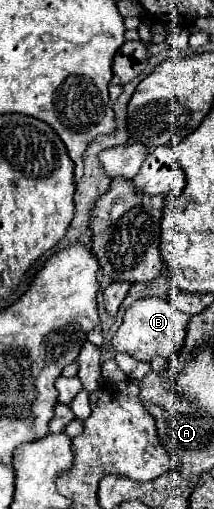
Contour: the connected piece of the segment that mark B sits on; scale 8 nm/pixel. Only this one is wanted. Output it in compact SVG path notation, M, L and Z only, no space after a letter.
M145 297L145 299L133 301L127 307L127 311L123 315L123 323L117 329L117 333L113 335L111 345L115 351L125 351L139 361L151 361L155 355L167 359L183 347L187 323L189 323L189 315L175 309L175 305L171 305L171 301L161 299L161 297Z

